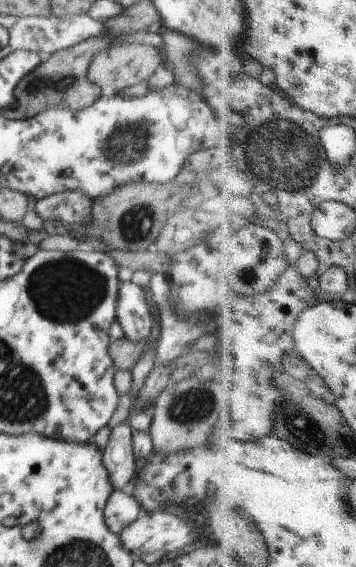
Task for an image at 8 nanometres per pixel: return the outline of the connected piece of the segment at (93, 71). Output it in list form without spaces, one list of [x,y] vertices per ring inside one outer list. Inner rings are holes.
[[[140,43],[114,44],[97,53],[92,59],[88,67],[87,79],[100,87],[103,96],[109,96],[126,87],[147,81],[162,64],[161,54],[157,47]]]

